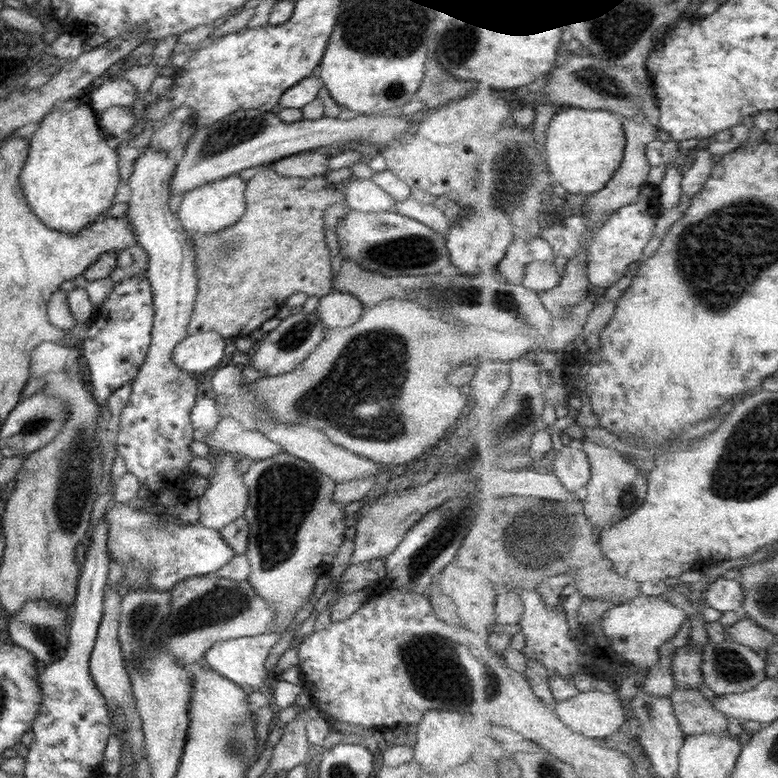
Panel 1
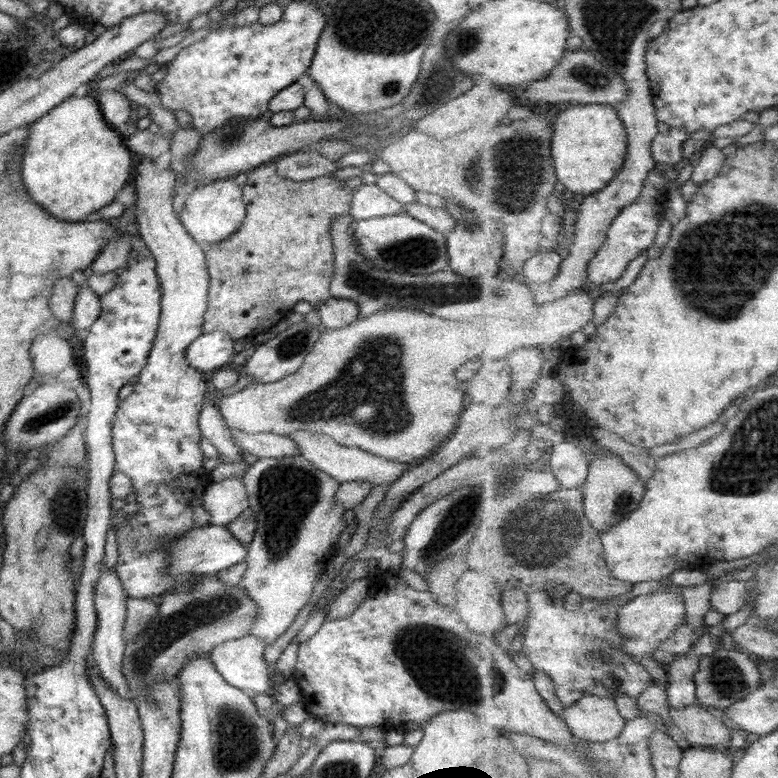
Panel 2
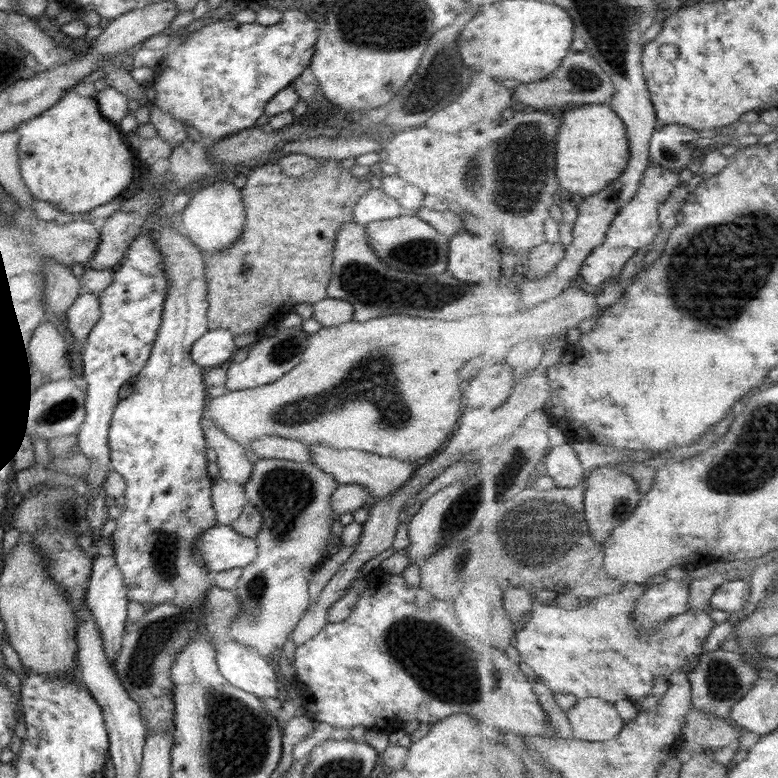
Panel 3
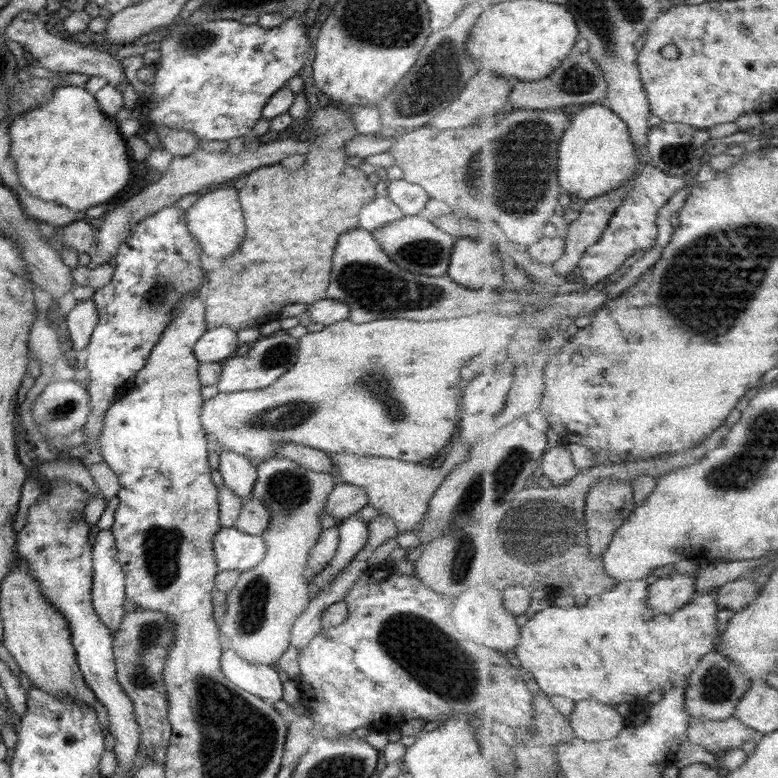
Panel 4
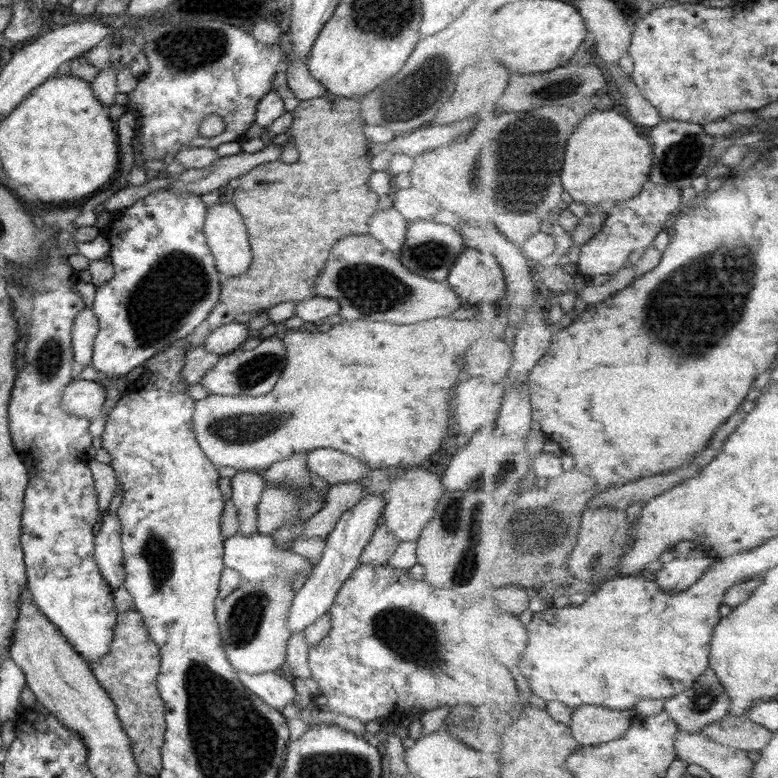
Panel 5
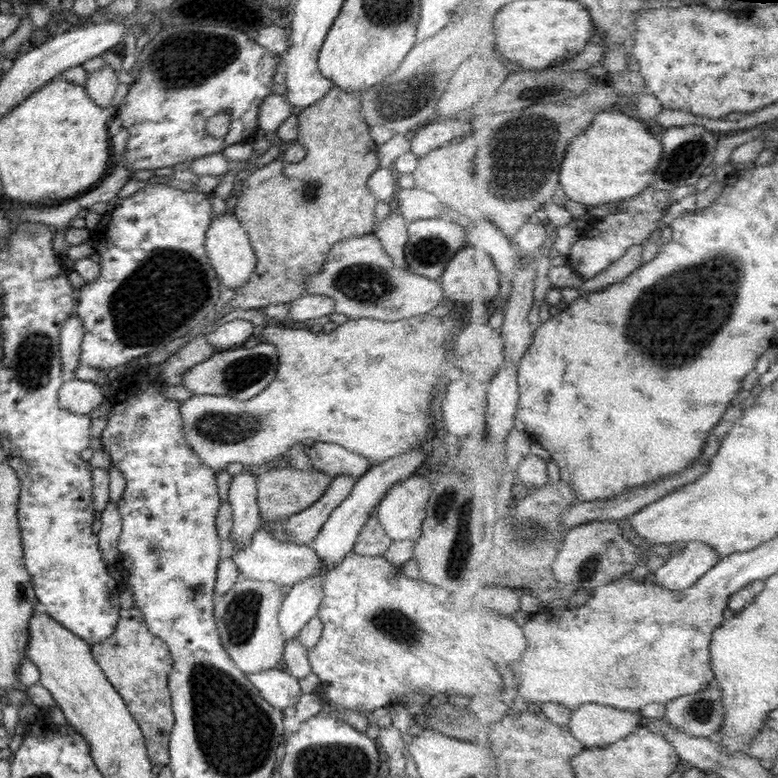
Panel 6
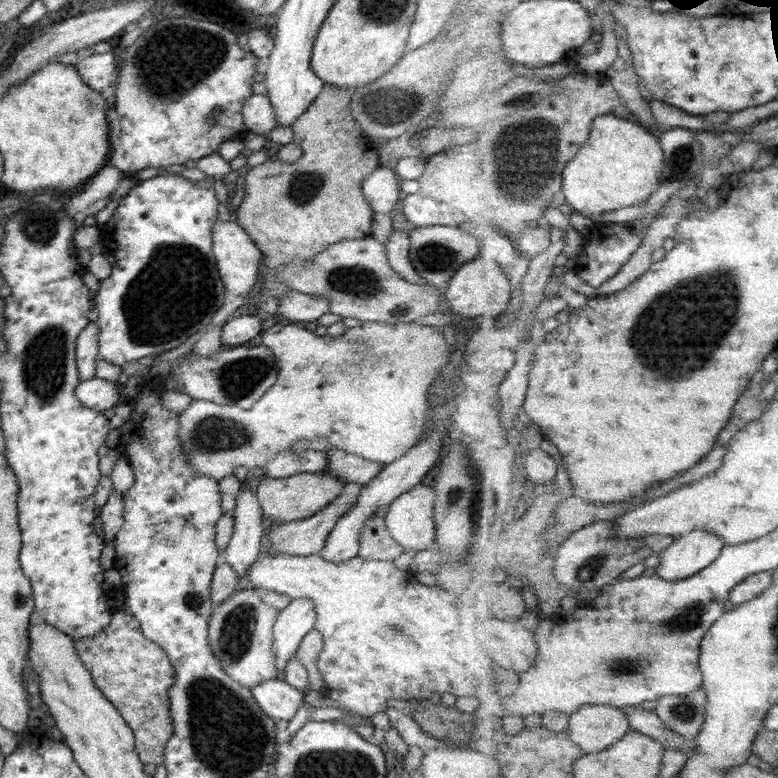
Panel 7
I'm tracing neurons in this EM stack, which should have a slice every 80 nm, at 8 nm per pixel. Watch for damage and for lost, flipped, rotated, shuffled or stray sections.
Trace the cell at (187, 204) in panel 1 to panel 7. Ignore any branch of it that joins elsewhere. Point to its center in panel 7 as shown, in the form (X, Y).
(237, 259)

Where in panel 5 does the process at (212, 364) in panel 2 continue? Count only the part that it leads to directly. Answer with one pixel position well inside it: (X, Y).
(224, 340)

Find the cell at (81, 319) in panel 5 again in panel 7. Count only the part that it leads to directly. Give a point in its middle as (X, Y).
(87, 342)

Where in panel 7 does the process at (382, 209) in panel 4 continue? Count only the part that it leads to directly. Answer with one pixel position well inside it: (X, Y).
(396, 246)

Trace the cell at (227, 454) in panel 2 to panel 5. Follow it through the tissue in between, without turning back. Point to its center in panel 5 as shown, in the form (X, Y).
(246, 488)

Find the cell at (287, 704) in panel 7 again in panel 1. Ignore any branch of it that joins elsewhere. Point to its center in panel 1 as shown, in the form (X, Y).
(240, 661)

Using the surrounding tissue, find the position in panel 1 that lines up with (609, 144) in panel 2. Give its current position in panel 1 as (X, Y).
(607, 148)

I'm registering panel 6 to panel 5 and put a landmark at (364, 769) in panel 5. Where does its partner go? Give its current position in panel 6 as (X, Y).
(361, 763)

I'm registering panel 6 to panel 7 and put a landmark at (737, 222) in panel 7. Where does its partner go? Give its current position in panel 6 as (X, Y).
(736, 219)

